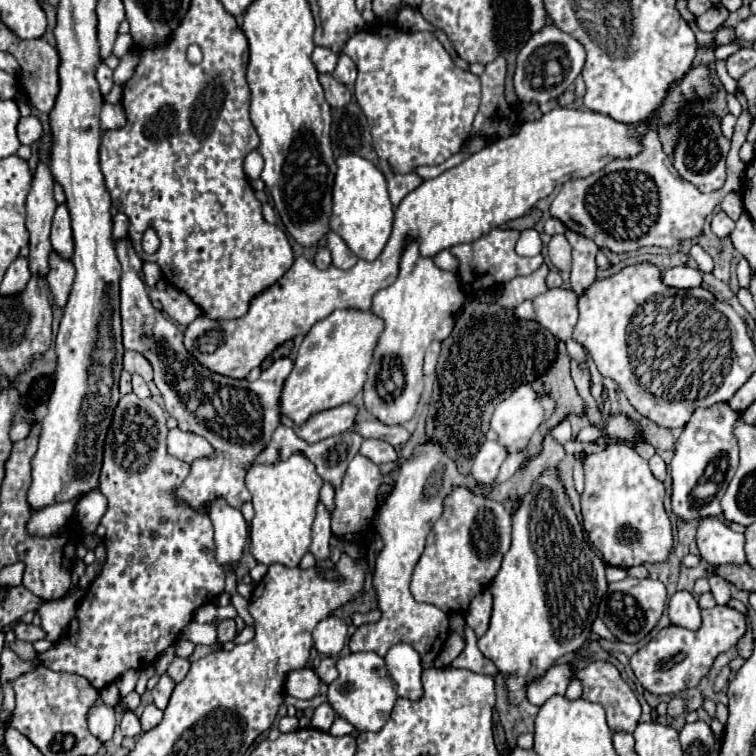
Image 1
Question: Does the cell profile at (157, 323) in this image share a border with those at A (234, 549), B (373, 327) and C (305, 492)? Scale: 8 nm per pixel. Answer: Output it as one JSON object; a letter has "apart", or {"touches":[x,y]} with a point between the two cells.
{"A":{"touches":[226,503]},"B":{"touches":[282,388]},"C":{"touches":[246,484]}}

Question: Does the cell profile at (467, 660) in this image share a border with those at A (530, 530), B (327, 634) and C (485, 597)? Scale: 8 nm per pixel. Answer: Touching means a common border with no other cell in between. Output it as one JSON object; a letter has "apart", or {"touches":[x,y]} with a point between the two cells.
{"A":{"touches":[485,655]},"B":"apart","C":{"touches":[472,629]}}

